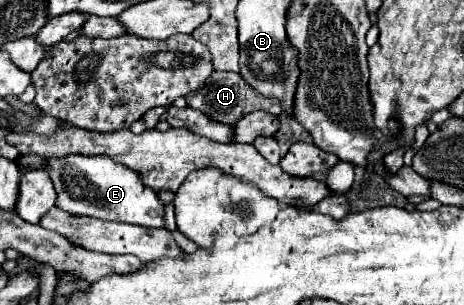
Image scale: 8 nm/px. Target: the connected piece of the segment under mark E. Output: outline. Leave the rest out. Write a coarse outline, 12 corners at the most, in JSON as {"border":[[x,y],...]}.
{"border":[[19,156],[49,166],[69,214],[165,228],[165,204],[109,156]]}

